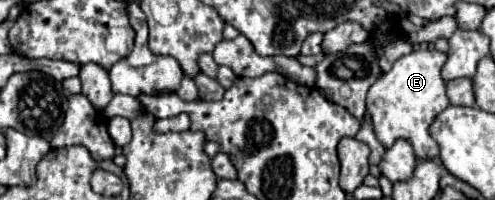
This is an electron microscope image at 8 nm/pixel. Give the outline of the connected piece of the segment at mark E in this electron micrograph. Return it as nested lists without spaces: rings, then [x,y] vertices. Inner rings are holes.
[[[430,47],[416,49],[400,57],[394,67],[388,73],[382,73],[370,87],[366,113],[372,117],[376,137],[384,147],[392,147],[396,139],[406,139],[412,143],[418,159],[434,159],[440,155],[440,147],[430,135],[430,125],[450,105],[446,97],[446,81],[440,75],[446,57],[446,53]]]

